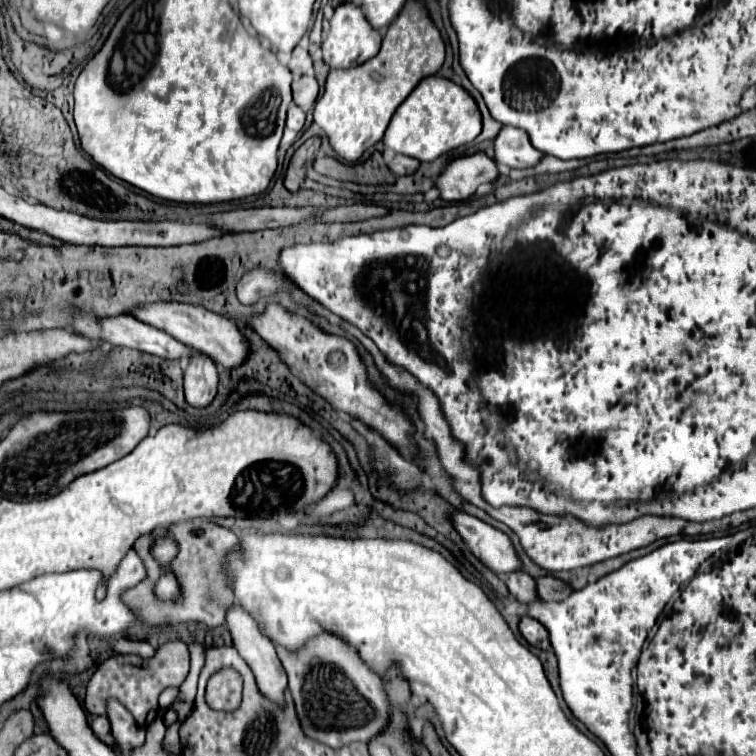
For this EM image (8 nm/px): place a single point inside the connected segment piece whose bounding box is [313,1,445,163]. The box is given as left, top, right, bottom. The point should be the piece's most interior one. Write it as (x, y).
(354, 111)

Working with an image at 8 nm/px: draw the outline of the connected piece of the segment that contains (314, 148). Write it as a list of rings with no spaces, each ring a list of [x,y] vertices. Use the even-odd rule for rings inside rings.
[[[319,137],[311,138],[302,144],[291,158],[290,164],[285,173],[285,187],[291,193],[297,193],[303,185],[305,179],[306,165],[310,159],[313,159],[313,154],[319,151],[321,140]]]

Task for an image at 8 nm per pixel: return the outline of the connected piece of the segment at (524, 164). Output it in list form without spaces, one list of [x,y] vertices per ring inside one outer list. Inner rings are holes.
[[[503,127],[499,135],[495,137],[495,155],[493,159],[497,163],[505,163],[511,169],[527,169],[541,159],[541,151],[537,151],[531,143],[529,137],[517,129],[517,127]]]

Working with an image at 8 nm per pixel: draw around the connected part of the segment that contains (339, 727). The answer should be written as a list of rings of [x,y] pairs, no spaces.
[[[325,635],[325,639],[313,639],[301,655],[287,655],[277,647],[279,659],[289,677],[289,689],[295,701],[297,717],[303,733],[331,749],[341,749],[353,741],[369,743],[385,731],[391,721],[391,701],[385,695],[385,683],[353,655],[351,647],[345,647],[337,635]]]

